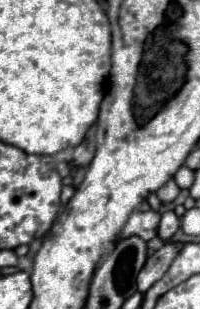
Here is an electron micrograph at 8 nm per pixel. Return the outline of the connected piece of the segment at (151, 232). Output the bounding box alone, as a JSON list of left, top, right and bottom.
[121,210,161,242]

